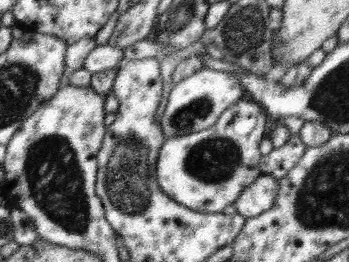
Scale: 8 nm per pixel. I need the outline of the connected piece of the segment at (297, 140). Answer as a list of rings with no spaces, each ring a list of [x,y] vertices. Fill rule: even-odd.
[[[298,133],[291,134],[285,145],[277,149],[273,148],[267,155],[261,156],[259,171],[267,175],[271,174],[273,179],[280,181],[284,174],[295,167],[306,149]]]

